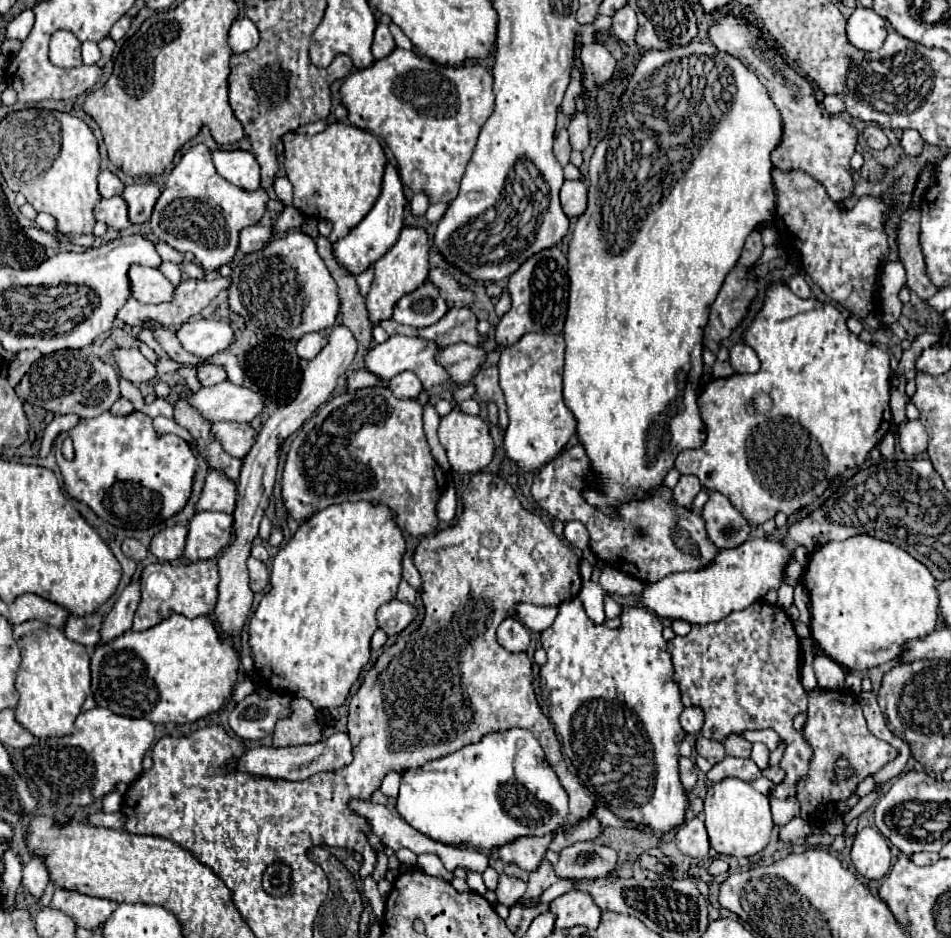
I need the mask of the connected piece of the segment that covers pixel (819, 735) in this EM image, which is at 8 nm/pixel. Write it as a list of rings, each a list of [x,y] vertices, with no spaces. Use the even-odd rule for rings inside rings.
[[[815,691],[815,695],[809,693],[809,711],[807,711],[807,723],[803,727],[803,737],[813,747],[813,759],[809,775],[799,781],[797,787],[797,801],[800,805],[800,816],[805,821],[814,820],[816,817],[817,805],[823,799],[829,801],[845,801],[855,793],[857,785],[869,777],[875,775],[883,765],[893,761],[897,757],[897,749],[887,745],[885,741],[871,735],[867,729],[859,699],[847,691]],[[847,759],[849,767],[855,771],[853,777],[835,781],[837,775],[837,761]]]

